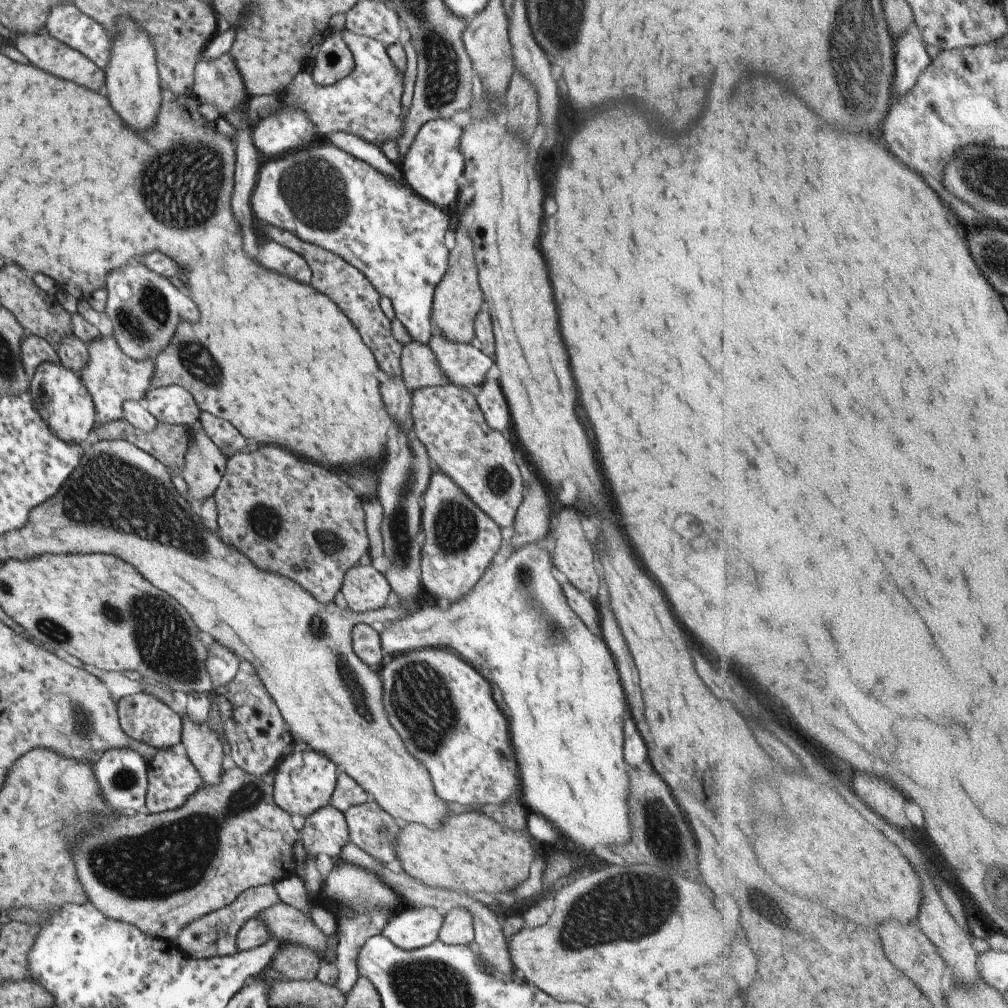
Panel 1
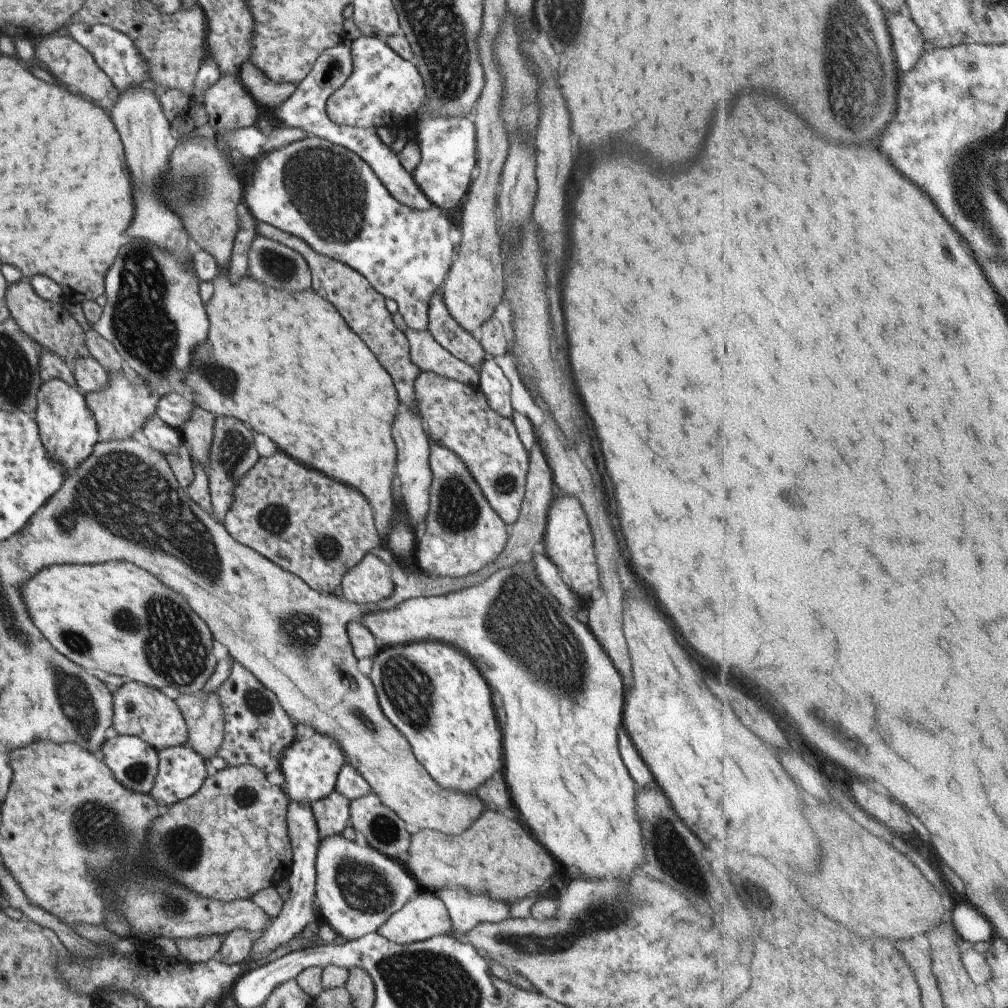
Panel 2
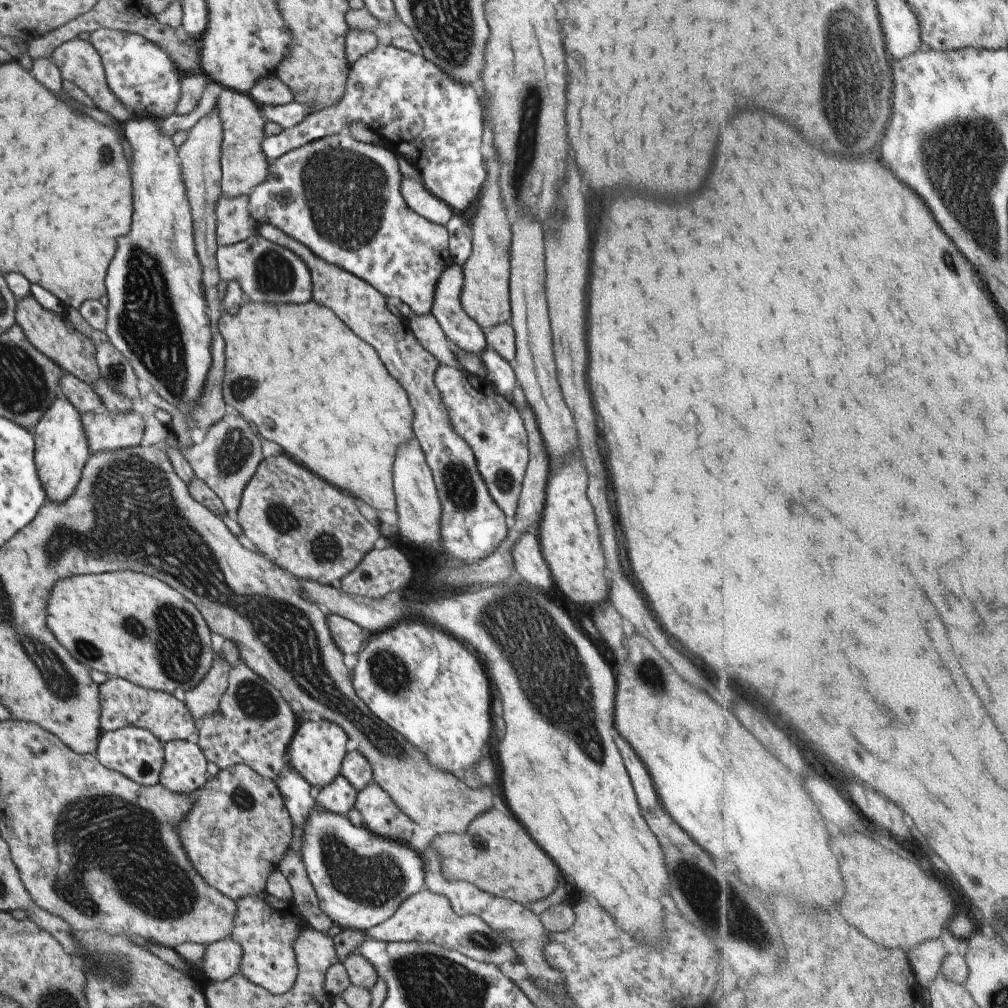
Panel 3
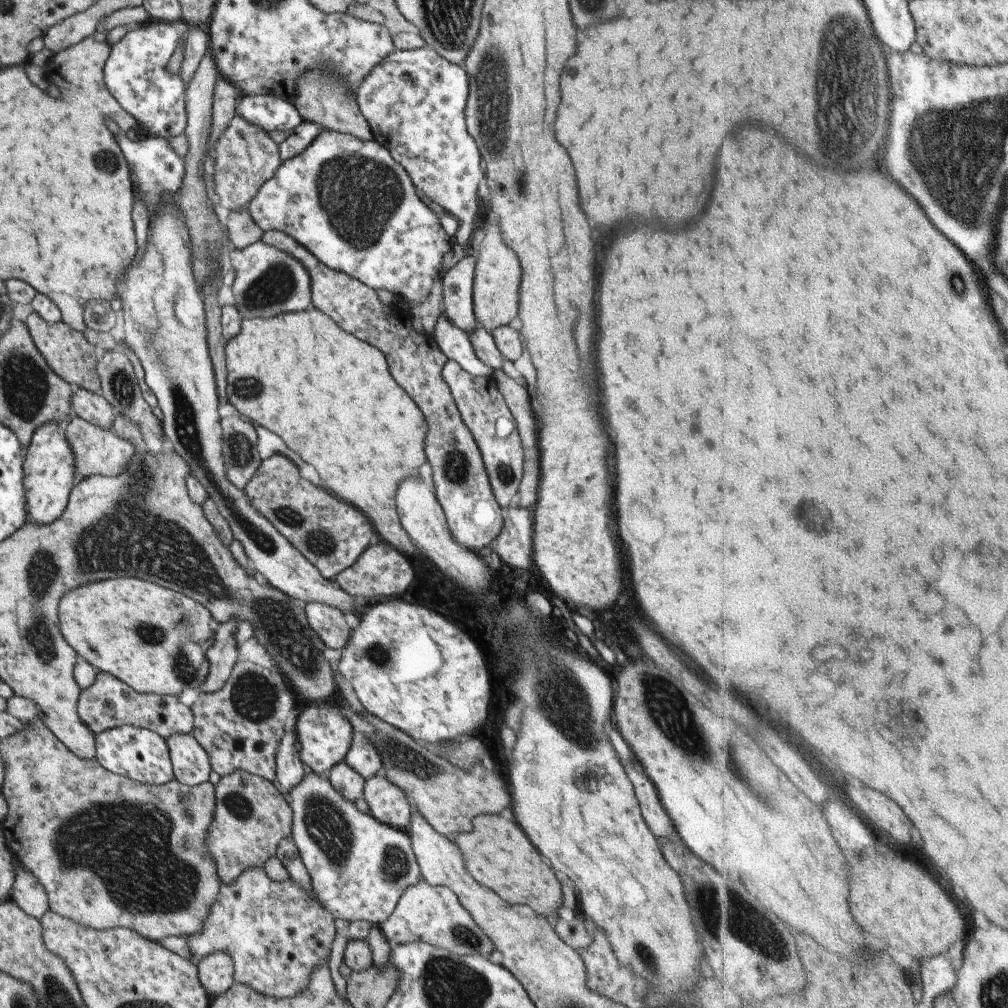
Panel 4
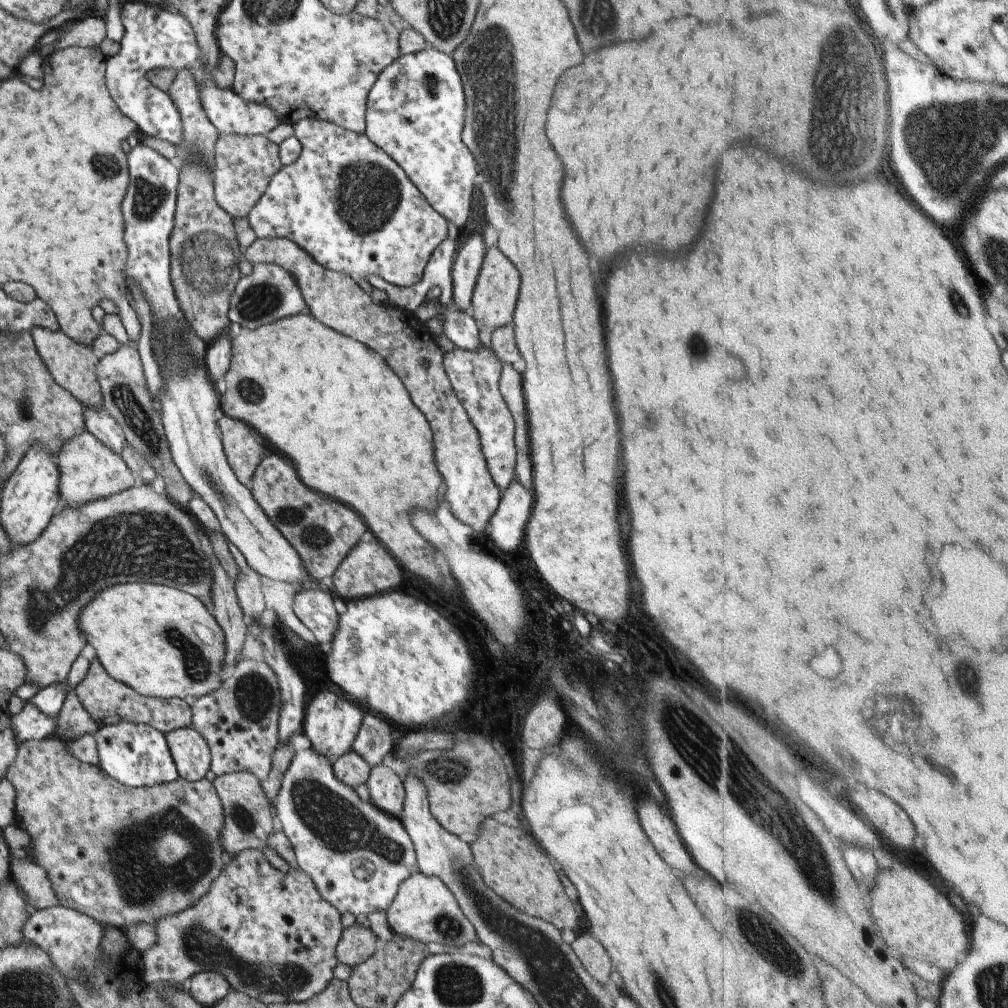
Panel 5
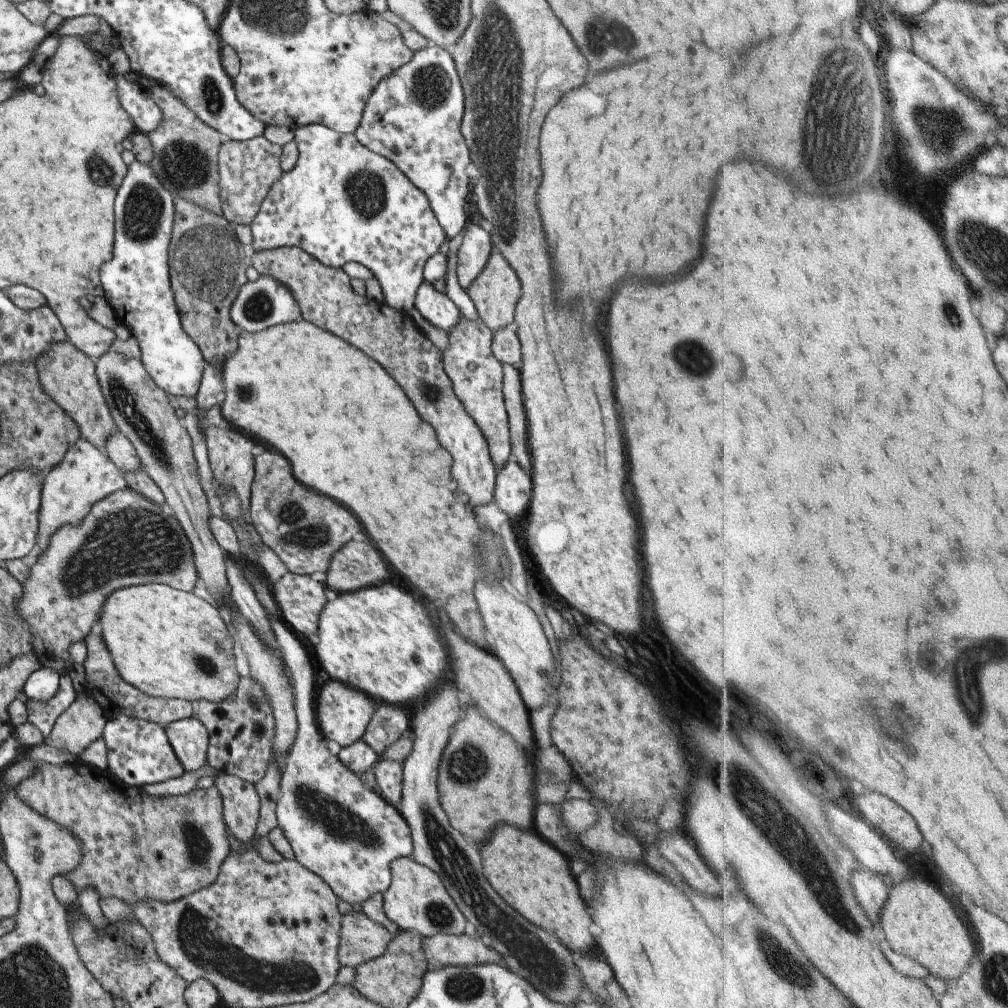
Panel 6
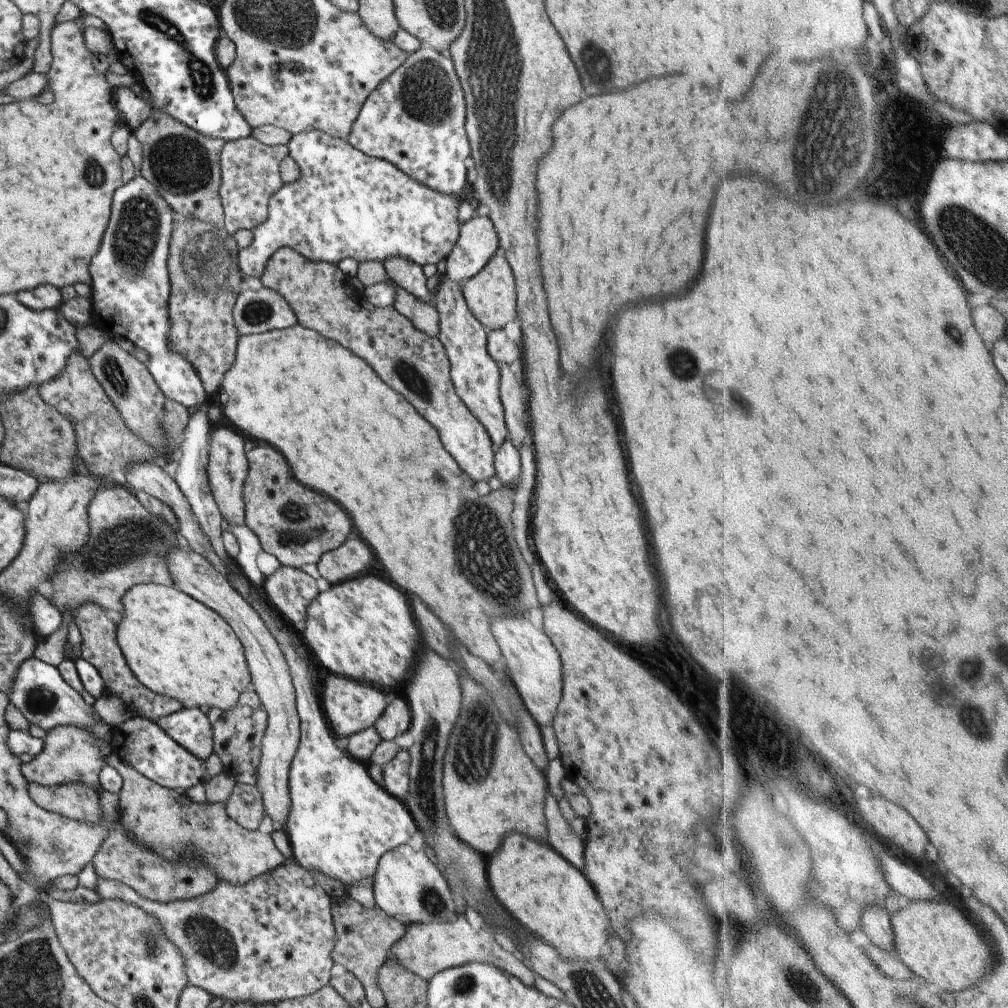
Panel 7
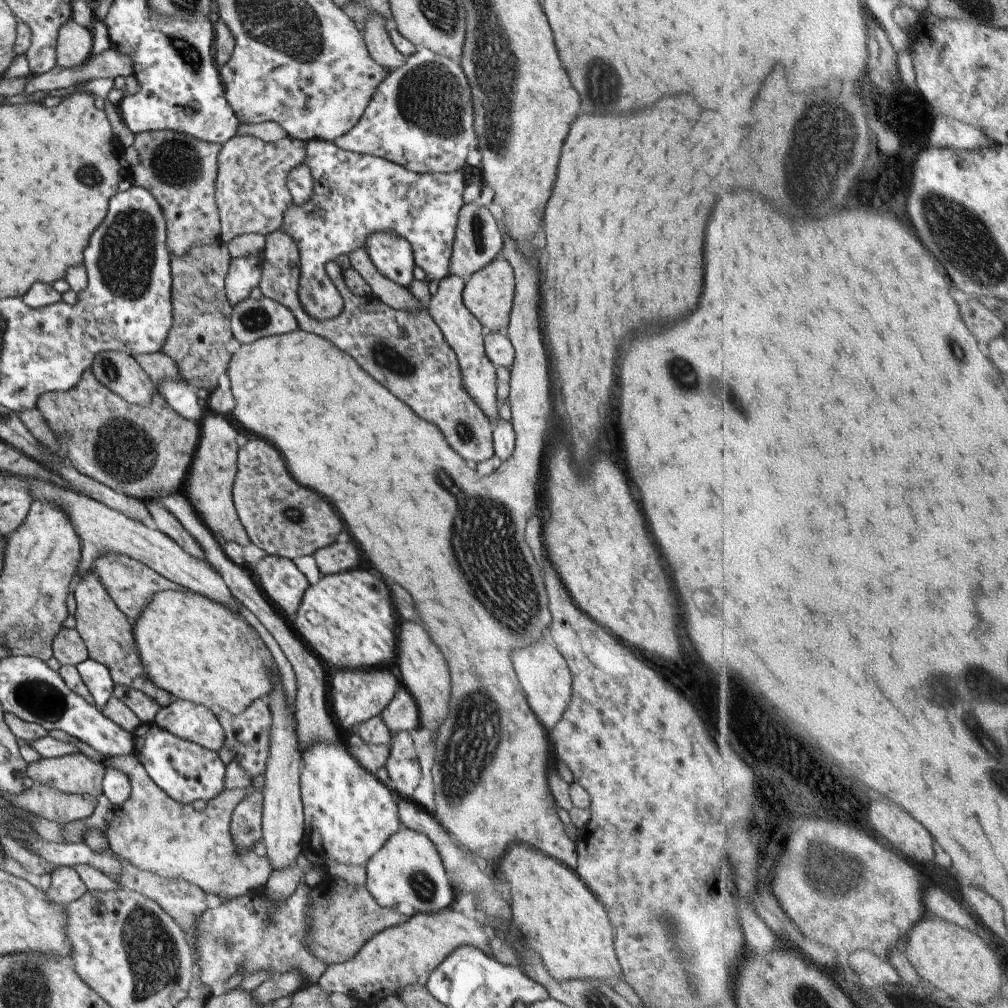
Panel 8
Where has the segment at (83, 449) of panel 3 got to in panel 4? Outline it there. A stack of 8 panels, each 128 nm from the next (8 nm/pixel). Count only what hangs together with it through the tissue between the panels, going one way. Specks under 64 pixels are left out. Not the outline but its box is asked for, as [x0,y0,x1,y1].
[23,422,76,526]

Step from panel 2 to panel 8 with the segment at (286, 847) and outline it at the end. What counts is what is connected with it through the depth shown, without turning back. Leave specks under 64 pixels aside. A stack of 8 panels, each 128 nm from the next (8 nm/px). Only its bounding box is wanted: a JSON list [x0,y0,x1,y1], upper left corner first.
[230,789,261,848]

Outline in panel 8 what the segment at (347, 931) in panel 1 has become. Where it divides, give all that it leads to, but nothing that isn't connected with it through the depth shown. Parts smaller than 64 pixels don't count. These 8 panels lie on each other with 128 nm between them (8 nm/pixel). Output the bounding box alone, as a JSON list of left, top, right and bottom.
[298,741,403,868]

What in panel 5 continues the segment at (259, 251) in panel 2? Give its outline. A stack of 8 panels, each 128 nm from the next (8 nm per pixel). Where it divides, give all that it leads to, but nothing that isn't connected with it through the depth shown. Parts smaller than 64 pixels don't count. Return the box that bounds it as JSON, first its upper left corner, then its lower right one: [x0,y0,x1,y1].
[226,264,305,330]

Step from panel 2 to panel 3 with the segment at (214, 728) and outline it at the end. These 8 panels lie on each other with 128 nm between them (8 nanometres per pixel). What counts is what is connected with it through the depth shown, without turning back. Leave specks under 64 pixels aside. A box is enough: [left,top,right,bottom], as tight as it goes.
[184,652,230,720]

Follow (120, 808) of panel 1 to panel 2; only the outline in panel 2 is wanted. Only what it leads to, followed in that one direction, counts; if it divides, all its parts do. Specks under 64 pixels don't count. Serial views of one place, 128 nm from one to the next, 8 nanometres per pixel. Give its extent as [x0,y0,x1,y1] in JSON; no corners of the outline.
[98,734,157,794]

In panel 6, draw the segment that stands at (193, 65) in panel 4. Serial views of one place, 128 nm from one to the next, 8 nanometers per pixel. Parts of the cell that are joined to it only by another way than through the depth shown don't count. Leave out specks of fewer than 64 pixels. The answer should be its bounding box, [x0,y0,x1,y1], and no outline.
[141,85,224,216]

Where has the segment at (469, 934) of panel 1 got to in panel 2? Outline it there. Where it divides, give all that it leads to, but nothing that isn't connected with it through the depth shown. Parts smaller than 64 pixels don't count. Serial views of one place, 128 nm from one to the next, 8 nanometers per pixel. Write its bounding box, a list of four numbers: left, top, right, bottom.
[433,886,509,941]

